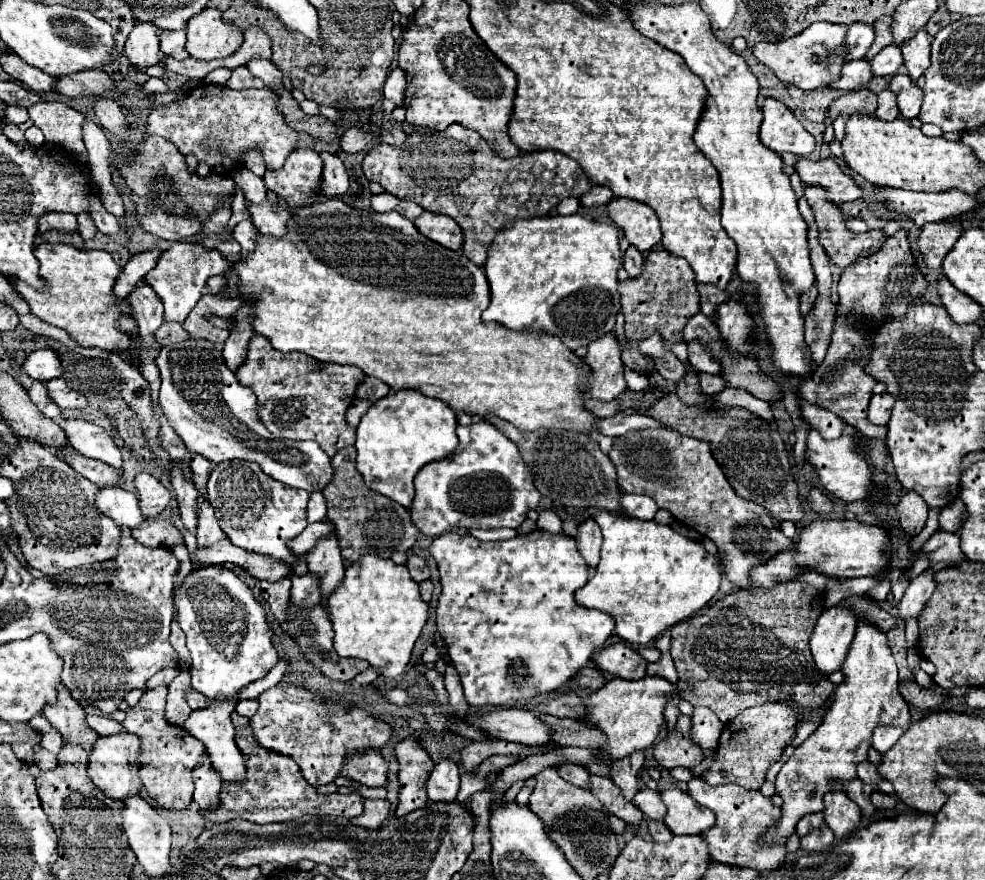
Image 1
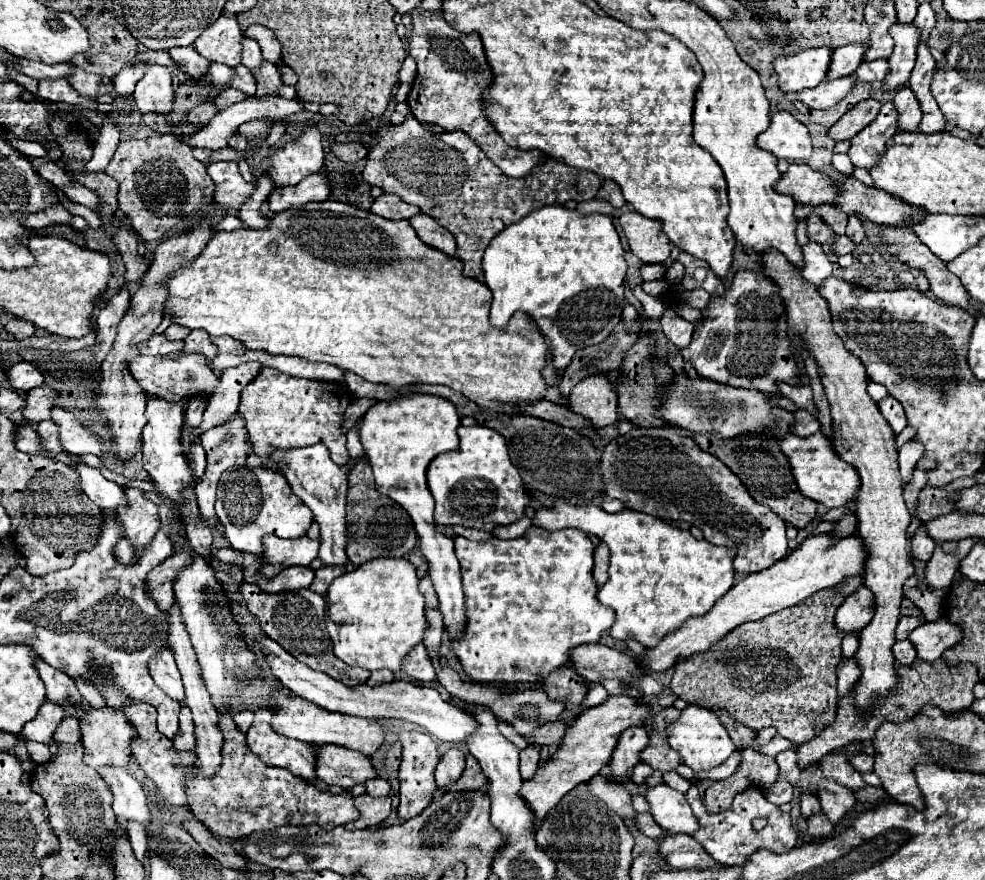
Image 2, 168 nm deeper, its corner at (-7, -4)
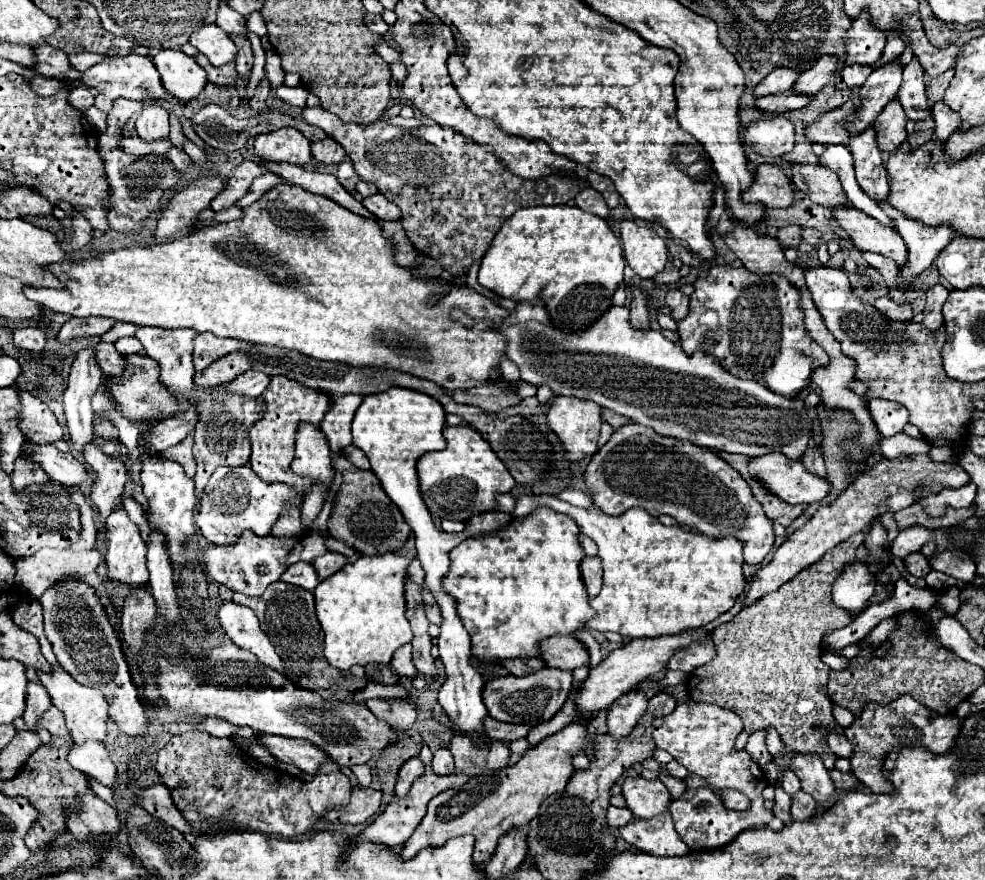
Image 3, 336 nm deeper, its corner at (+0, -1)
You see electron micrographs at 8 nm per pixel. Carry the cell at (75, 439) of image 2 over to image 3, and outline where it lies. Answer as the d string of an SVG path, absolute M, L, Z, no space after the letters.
M20 392L22 398L22 420L20 430L24 436L36 444L54 444L64 438L64 430L58 424L52 410L40 398L30 392Z

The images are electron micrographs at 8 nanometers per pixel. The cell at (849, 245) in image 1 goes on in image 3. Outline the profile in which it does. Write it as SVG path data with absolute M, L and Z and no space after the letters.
M788 224L784 228L778 228L776 238L782 246L798 246L802 242L802 226Z

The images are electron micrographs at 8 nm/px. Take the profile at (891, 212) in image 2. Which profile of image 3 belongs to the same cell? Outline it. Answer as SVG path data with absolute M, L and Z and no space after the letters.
M794 164L790 170L790 178L798 190L806 192L810 200L820 206L848 206L848 198L844 198L844 190L840 186L840 180L836 178L836 172L824 166Z

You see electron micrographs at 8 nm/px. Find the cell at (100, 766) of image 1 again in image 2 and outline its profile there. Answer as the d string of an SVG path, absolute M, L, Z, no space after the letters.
M69 699L71 705L81 705L83 713L77 717L81 721L81 743L83 743L83 761L93 767L99 769L101 765L119 765L119 767L127 767L129 761L129 743L131 737L135 737L135 731L131 729L131 723L127 721L123 711L113 711L109 707L103 709L95 709L91 705L85 703L77 703L73 699Z

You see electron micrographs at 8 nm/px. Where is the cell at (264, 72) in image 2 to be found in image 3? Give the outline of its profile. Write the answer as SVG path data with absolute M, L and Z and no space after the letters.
M232 36L236 48L238 48L238 54L236 54L236 70L238 70L238 76L240 78L248 78L250 72L252 72L252 64L254 64L254 52L252 52L252 46L250 46L250 40L244 38L244 36Z

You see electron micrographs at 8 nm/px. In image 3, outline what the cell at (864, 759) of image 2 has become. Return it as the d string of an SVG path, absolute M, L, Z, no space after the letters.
M836 732L828 734L828 746L838 758L850 758L852 756L852 744L844 736L840 736Z

